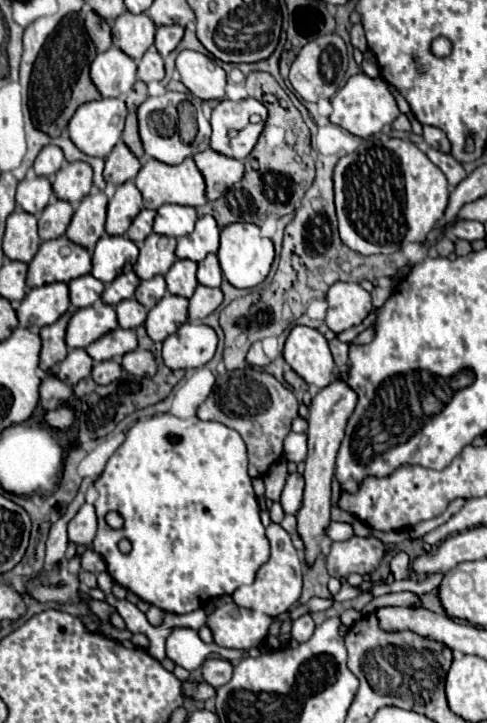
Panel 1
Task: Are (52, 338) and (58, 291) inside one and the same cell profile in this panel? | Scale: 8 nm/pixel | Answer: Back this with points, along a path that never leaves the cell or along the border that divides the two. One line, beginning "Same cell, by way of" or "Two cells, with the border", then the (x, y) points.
Two cells, with the border (38, 330), (54, 324), (65, 312), (71, 310)

